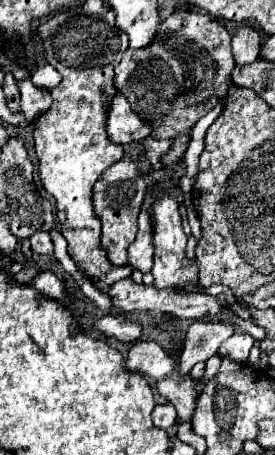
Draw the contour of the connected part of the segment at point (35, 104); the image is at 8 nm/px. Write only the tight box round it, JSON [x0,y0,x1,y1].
[19,79,51,121]

